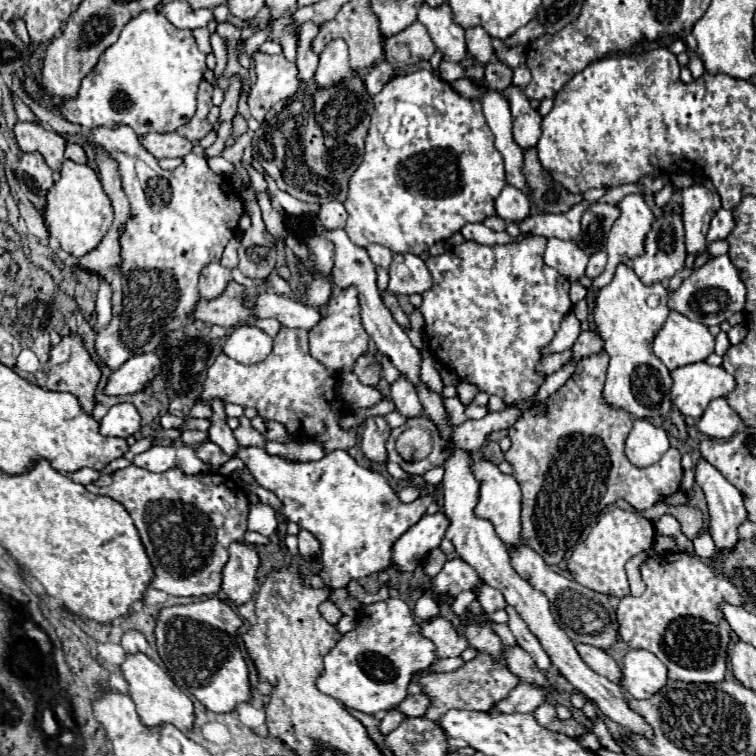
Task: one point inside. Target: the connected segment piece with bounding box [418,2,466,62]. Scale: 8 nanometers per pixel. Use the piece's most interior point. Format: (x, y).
(449, 38)

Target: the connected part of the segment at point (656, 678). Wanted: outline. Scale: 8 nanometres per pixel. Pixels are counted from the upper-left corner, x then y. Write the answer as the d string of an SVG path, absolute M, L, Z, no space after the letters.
M630 650L624 656L620 686L630 698L648 698L668 682L668 670L660 658L648 650Z

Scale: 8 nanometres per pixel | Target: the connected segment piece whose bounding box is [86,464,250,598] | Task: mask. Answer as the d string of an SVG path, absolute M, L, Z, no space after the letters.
M128 466L124 470L114 472L112 484L106 488L98 488L88 484L86 488L98 496L110 496L118 500L134 520L134 526L142 538L146 554L154 568L154 578L150 582L152 588L164 590L172 596L214 596L222 584L222 568L228 562L228 546L234 542L244 542L244 532L248 530L248 510L250 502L244 490L228 476L216 472L204 472L196 476L188 476L180 472L180 468L170 468L168 472L148 472L138 466Z

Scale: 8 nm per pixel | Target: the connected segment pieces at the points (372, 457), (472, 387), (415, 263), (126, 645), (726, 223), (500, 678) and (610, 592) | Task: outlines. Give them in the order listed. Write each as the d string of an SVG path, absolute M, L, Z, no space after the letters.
M368 418L364 422L364 432L362 432L362 452L370 462L386 464L388 462L388 452L386 452L386 440L390 436L390 426L386 424L384 418Z
M464 380L458 384L458 396L460 396L462 404L470 404L478 392L480 392L480 390L476 388L476 384L468 384L468 382L464 382Z
M396 254L390 264L388 290L394 294L422 294L432 288L432 276L420 256Z
M126 630L122 634L122 642L120 644L122 644L122 648L126 652L146 652L148 650L148 642L146 642L144 634L138 632L138 630Z
M720 208L720 210L714 214L712 222L710 222L710 230L708 230L706 240L708 240L708 242L724 240L724 238L732 232L732 228L734 228L734 216L732 216L732 210Z
M480 652L470 662L464 662L454 672L418 672L418 674L414 674L414 682L422 686L422 694L426 694L430 698L430 708L426 710L426 718L430 718L434 722L440 720L442 714L446 714L452 708L488 712L496 702L506 698L519 681L519 678L504 664L492 660L484 652Z
M614 508L606 512L598 524L592 528L588 538L576 546L568 560L568 570L572 572L574 580L580 582L582 586L606 594L606 596L628 596L628 578L624 572L626 560L632 556L650 550L654 544L654 524L646 520L644 516L638 516L634 512L626 512L620 508Z

